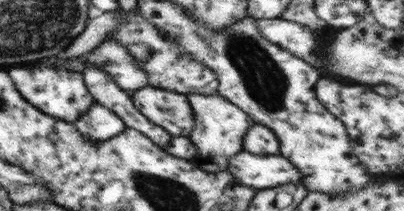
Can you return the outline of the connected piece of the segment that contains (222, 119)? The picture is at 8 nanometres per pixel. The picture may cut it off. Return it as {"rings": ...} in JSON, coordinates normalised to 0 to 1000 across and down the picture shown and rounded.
{"rings":[[[475,441],[463,450],[483,559],[480,611],[470,635],[475,692],[485,701],[485,744],[468,763],[505,815],[550,815],[564,791],[564,749],[599,716],[604,645],[619,616],[626,569],[597,512],[559,474],[542,441],[507,450],[505,441]]]}

